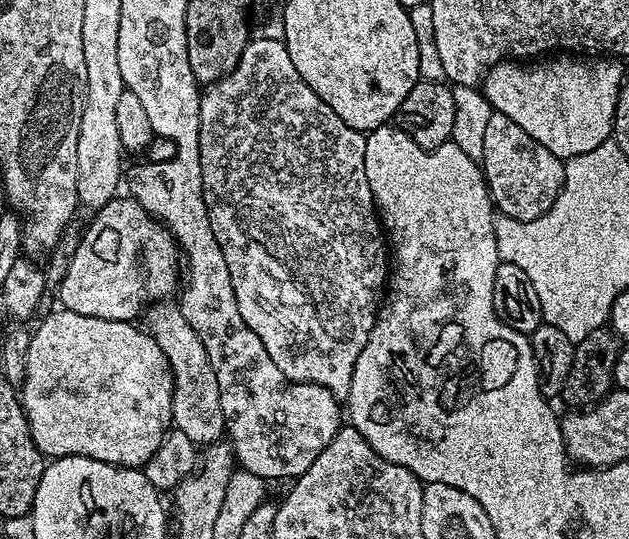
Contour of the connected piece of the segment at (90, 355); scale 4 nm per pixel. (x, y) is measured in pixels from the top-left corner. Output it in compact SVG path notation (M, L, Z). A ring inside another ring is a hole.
M56 309L36 328L32 328L29 337L29 348L25 358L25 380L19 388L19 398L26 419L29 422L29 432L34 445L43 456L49 455L50 460L62 459L65 455L82 455L91 457L95 461L110 463L116 467L144 468L145 462L159 449L159 445L165 439L165 435L171 429L173 414L171 413L171 401L173 400L173 374L169 368L167 357L163 349L154 341L152 335L141 328L141 331L133 321L111 321L103 317L87 317L83 313L75 313L64 309Z

